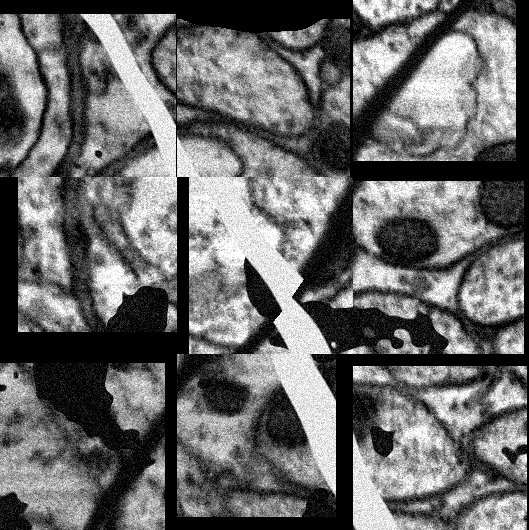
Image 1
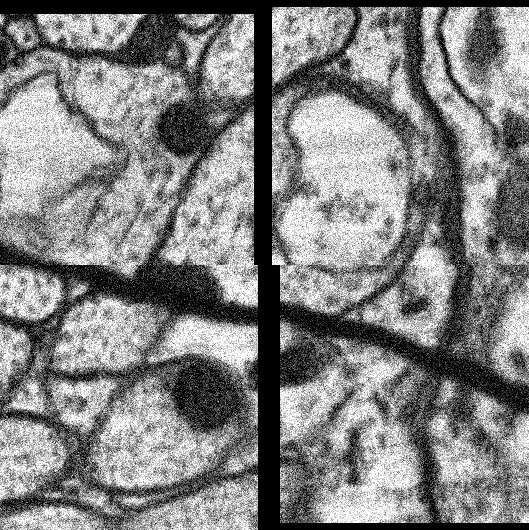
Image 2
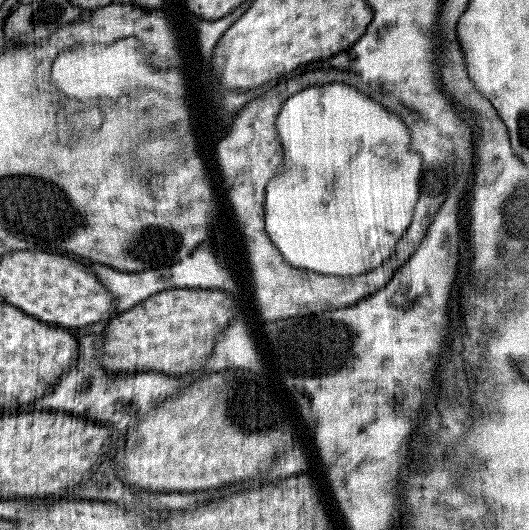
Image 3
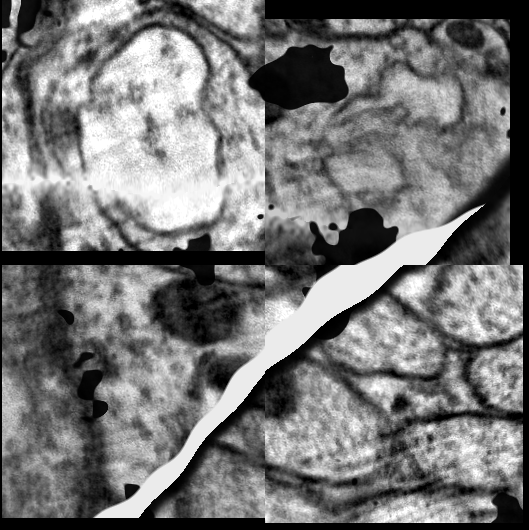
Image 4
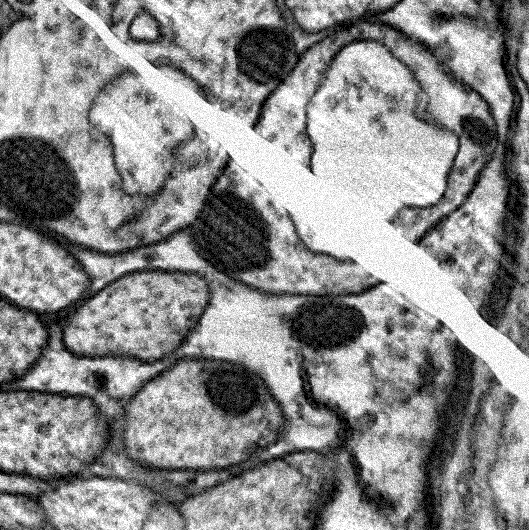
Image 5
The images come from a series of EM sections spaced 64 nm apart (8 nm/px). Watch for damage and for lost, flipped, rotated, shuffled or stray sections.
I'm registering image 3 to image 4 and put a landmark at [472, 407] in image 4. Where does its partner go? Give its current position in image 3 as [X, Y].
[57, 404]

